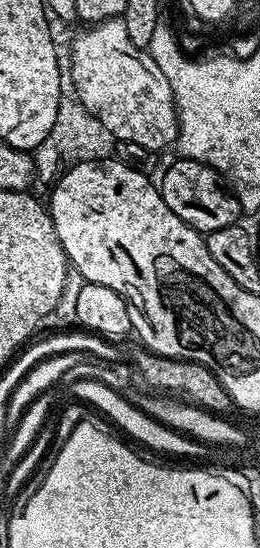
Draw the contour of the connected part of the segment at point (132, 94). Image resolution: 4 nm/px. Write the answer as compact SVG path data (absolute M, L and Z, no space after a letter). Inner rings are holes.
M114 18L94 23L90 32L72 41L73 79L72 91L86 110L111 130L116 141L138 143L149 153L157 154L160 148L176 141L179 136L177 107L173 105L173 91L159 66L142 49L131 42L124 19Z

